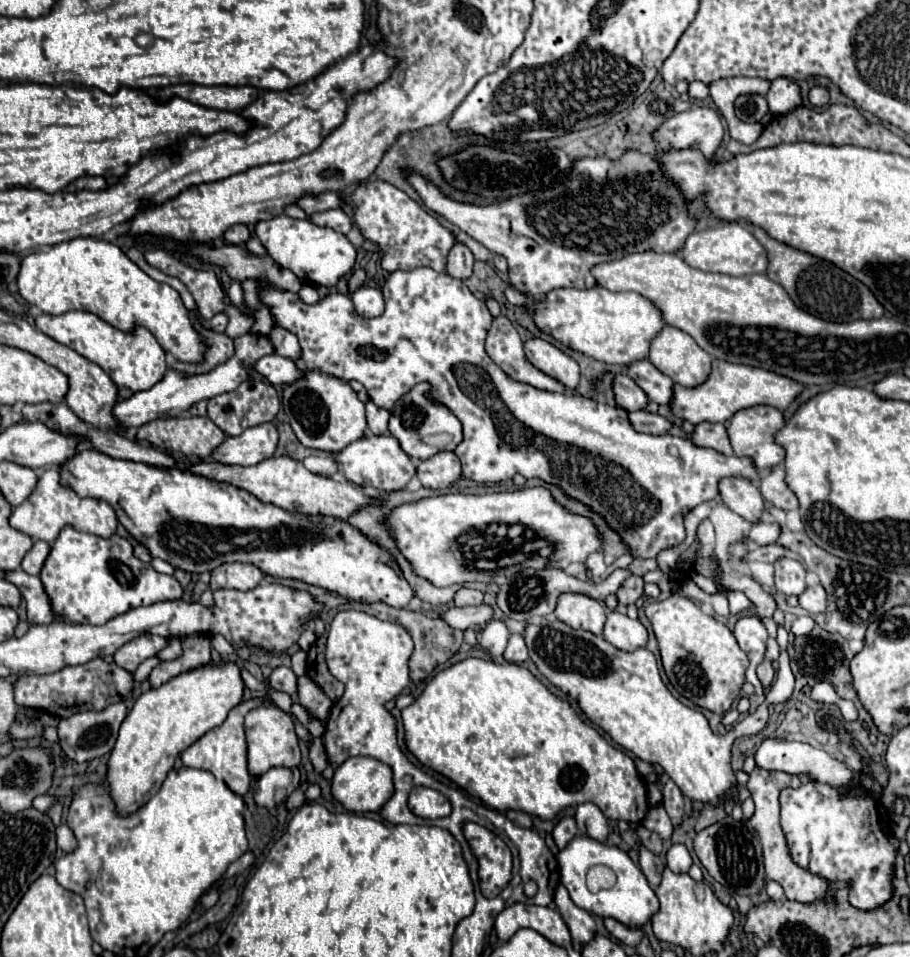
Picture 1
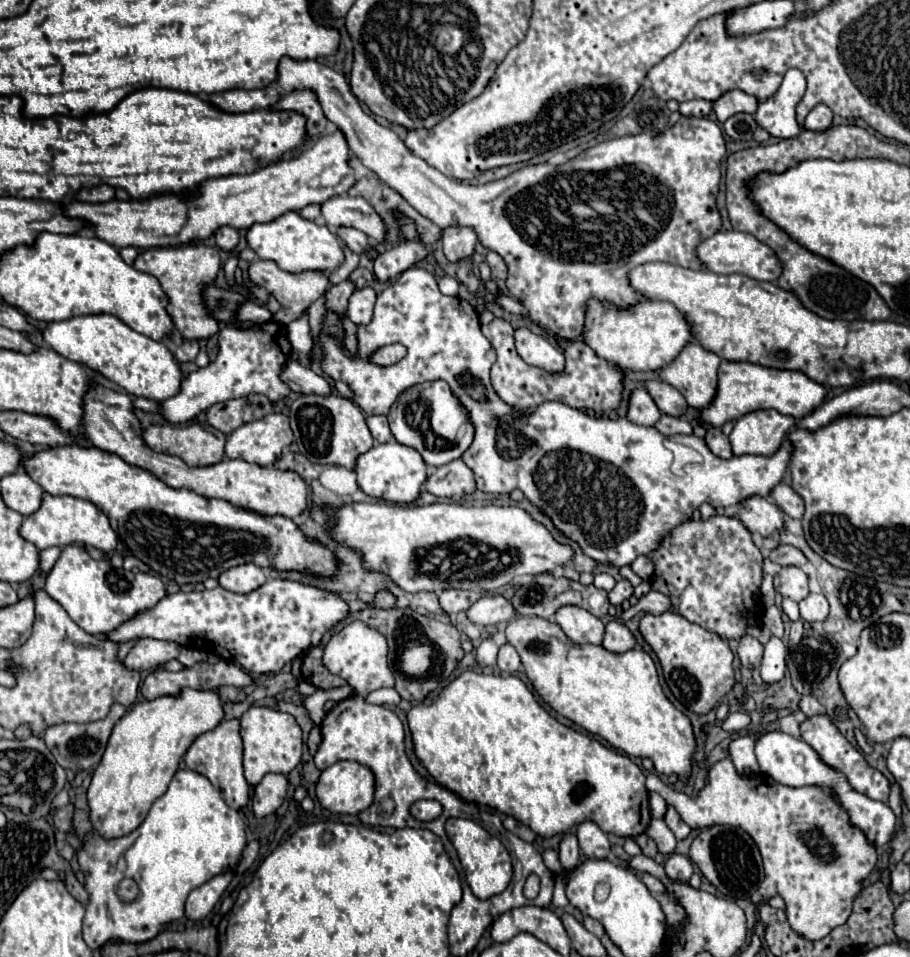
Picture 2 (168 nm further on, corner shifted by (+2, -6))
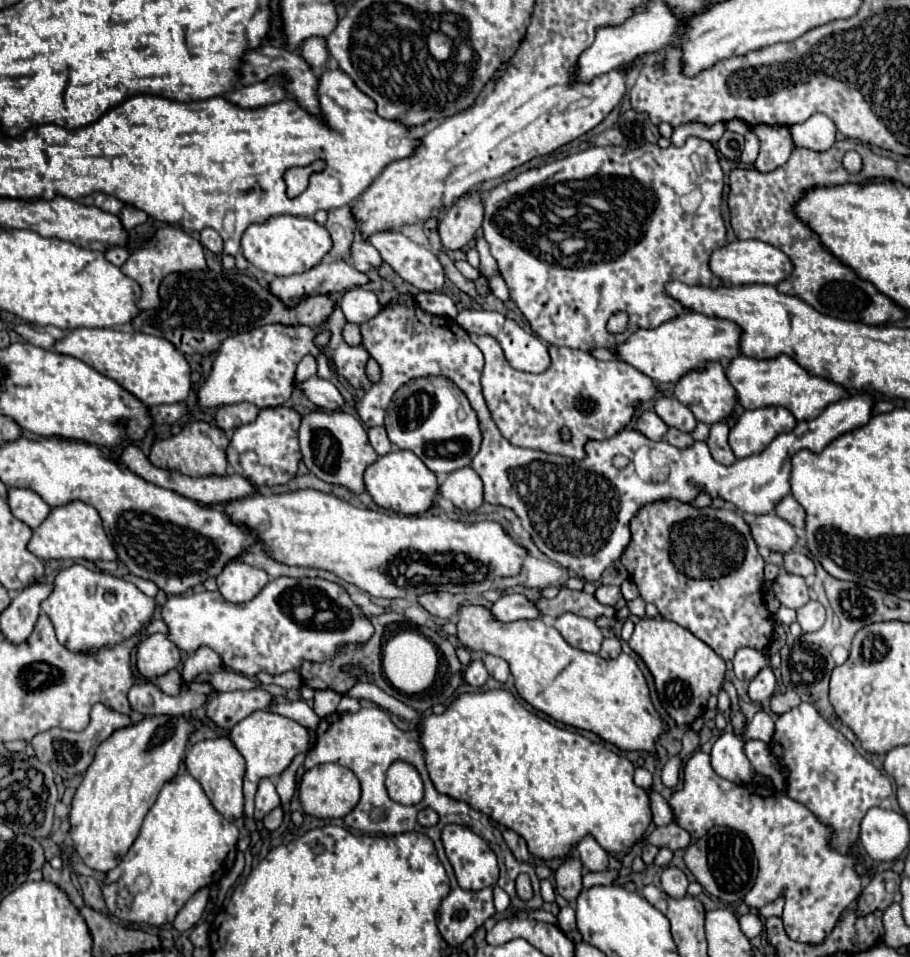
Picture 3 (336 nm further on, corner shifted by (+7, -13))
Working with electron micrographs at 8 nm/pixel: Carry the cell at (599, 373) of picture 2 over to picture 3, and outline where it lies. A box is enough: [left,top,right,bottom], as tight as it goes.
[469,335,655,459]

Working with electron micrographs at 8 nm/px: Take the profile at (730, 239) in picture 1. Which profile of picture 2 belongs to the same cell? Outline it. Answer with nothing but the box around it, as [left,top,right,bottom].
[696,230,782,282]

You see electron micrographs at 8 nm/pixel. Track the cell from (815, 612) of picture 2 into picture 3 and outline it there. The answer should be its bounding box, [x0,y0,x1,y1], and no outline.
[797,601,825,633]

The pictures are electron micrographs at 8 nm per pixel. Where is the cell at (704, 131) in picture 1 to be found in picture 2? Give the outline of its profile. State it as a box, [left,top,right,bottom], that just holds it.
[276,56,726,340]

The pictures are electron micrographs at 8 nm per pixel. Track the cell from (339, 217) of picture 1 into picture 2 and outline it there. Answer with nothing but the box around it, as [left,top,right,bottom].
[336,226,374,254]

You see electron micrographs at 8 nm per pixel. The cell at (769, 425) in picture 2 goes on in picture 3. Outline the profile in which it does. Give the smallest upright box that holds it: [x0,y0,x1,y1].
[729,407,797,459]

